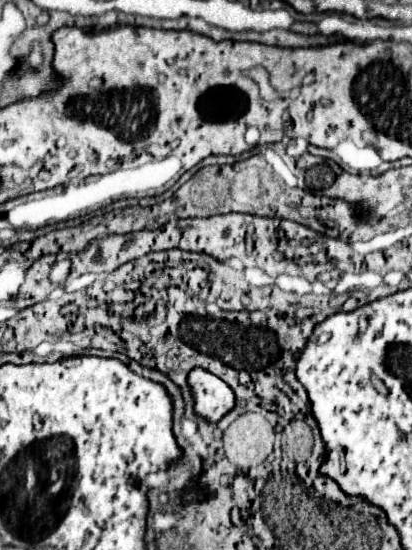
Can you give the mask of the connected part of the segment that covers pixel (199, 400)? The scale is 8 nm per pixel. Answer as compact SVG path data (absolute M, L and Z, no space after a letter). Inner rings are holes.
M203 367L191 369L187 383L193 393L193 411L209 423L217 423L235 407L233 389L217 375Z

